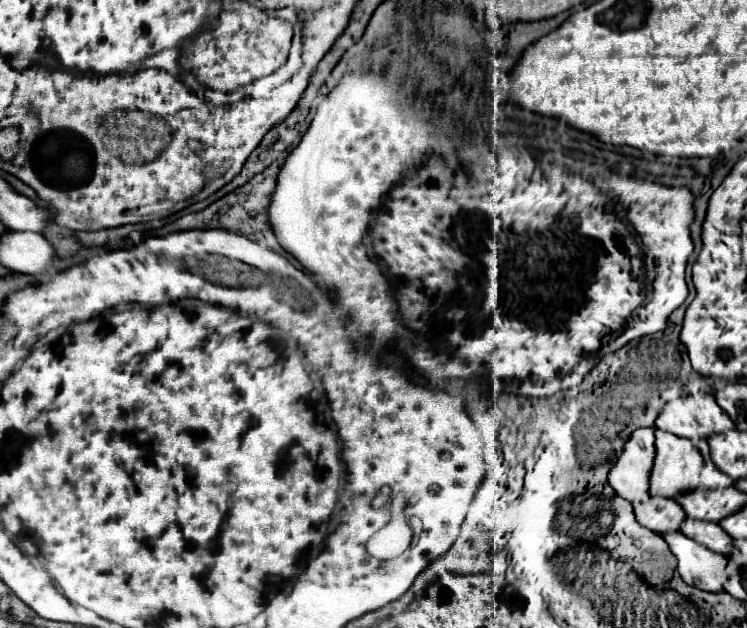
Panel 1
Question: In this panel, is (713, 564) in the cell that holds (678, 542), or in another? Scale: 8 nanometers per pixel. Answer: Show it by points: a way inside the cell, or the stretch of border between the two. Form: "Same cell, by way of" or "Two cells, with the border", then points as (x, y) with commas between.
Same cell, by way of (701, 565)

